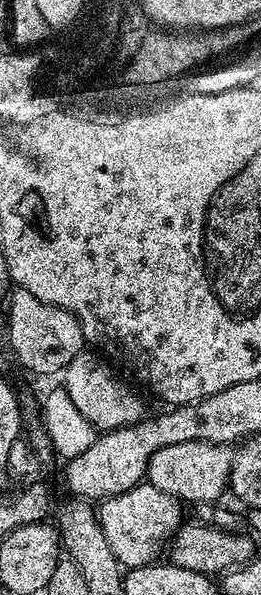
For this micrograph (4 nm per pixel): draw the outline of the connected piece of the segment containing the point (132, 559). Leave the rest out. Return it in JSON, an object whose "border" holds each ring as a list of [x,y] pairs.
{"border":[[[147,482],[126,490],[126,494],[109,496],[108,499],[99,501],[100,525],[106,534],[106,542],[110,542],[110,550],[114,550],[120,565],[131,570],[153,563],[159,557],[156,555],[165,551],[166,545],[180,528],[180,508],[181,501],[175,496],[166,494]]]}

